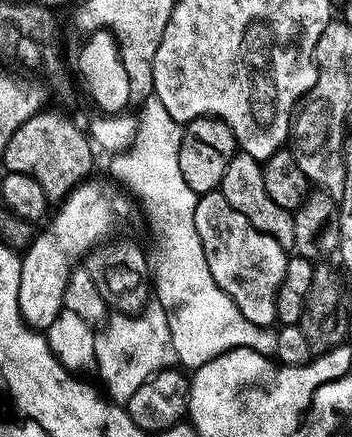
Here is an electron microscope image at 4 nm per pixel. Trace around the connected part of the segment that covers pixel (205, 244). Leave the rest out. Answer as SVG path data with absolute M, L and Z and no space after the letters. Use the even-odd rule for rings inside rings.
M212 190L208 194L197 197L194 208L194 228L198 232L198 240L202 240L202 252L206 252L206 264L210 264L210 276L214 276L214 284L234 300L238 312L250 320L250 324L271 327L276 322L276 297L278 288L282 284L282 276L286 276L286 264L289 255L274 240L274 236L266 236L266 232L258 232L242 212L230 208L226 196L222 196L219 190Z

